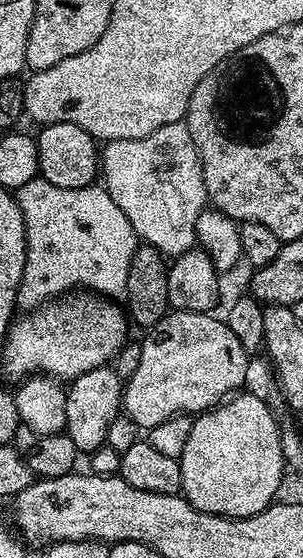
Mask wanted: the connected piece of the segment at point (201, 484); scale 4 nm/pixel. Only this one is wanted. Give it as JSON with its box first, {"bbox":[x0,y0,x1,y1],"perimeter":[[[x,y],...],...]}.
{"bbox":[179,392,286,518],"perimeter":[[[248,392],[238,393],[212,410],[196,415],[187,448],[183,448],[179,461],[183,497],[195,508],[224,518],[246,518],[263,512],[273,505],[281,478],[286,477],[278,421],[263,400]]]}

